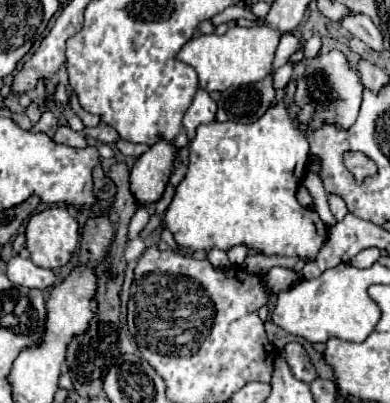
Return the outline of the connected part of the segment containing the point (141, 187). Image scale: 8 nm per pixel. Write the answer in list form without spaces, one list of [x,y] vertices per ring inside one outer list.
[[[168,141],[154,143],[142,157],[138,157],[132,167],[130,183],[132,193],[136,195],[140,205],[154,203],[162,197],[164,187],[172,173],[172,163],[176,159],[176,149]]]

